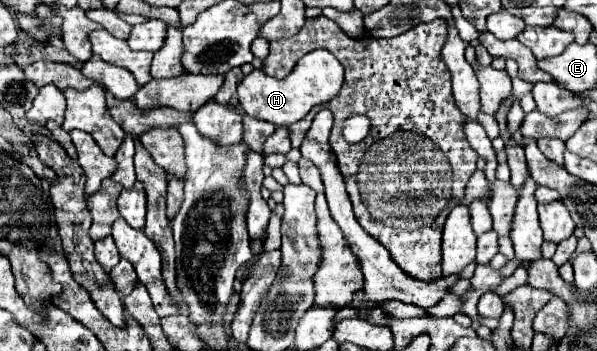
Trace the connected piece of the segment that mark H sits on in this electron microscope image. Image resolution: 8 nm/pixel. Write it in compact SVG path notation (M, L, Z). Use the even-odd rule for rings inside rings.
M316 49L308 55L304 55L296 63L292 73L288 73L284 79L268 77L260 69L254 69L252 73L248 73L242 79L242 83L238 85L238 101L246 115L274 123L278 127L292 125L292 123L300 121L312 107L322 105L322 103L330 101L332 97L336 97L342 83L344 83L344 69L342 69L340 61L330 51Z

